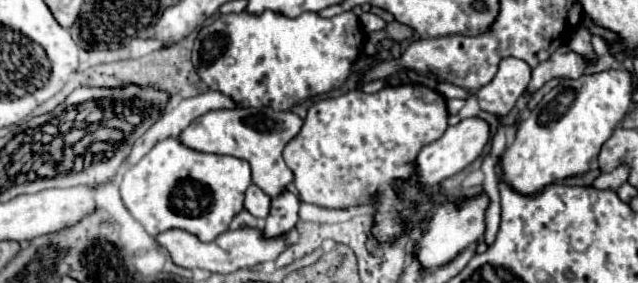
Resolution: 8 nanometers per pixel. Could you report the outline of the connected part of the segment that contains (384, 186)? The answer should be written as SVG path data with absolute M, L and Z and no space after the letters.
M401 84L401 86L385 86L375 94L365 94L359 88L349 90L335 98L323 98L313 102L307 110L303 126L299 134L285 146L283 158L293 172L293 184L299 190L303 202L321 206L321 208L343 208L343 206L361 206L361 200L375 204L375 236L381 242L395 240L405 224L399 216L399 208L403 208L409 200L395 198L393 180L409 178L413 174L415 154L441 138L447 130L447 106L445 98L431 88L421 84Z

